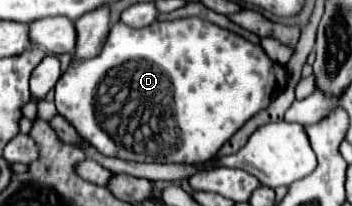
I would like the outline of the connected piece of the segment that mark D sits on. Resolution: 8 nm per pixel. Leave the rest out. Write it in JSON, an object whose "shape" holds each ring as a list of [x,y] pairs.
{"shape":[[[180,18],[170,22],[154,22],[146,28],[128,28],[122,22],[116,22],[110,28],[110,34],[102,46],[102,52],[92,60],[72,60],[68,70],[62,74],[62,78],[56,84],[56,108],[76,130],[80,130],[80,136],[86,138],[92,146],[96,146],[106,156],[116,156],[122,160],[134,160],[134,162],[156,162],[156,164],[200,164],[216,156],[216,152],[260,110],[268,108],[270,102],[284,90],[288,84],[290,72],[286,66],[274,62],[268,58],[262,46],[252,44],[250,40],[242,38],[240,34],[234,34],[230,30],[224,30],[208,20],[202,18]]]}

